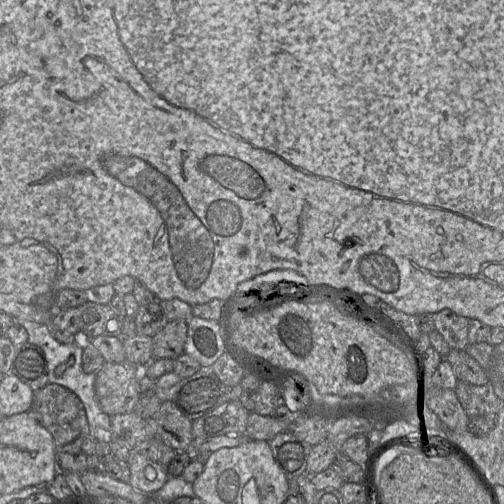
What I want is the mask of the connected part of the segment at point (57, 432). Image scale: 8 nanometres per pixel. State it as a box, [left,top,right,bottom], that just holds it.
[29,383,90,454]

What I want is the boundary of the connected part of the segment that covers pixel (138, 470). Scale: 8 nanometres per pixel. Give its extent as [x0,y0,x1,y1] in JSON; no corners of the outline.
[127,450,168,494]

